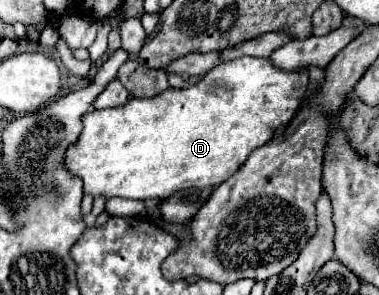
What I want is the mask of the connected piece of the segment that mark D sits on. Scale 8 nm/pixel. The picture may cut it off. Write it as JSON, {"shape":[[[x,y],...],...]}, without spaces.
{"shape":[[[240,57],[216,65],[206,77],[186,89],[168,89],[156,97],[140,99],[130,97],[126,105],[90,111],[84,115],[82,135],[76,145],[68,147],[66,167],[82,177],[84,193],[98,197],[124,197],[124,199],[150,199],[170,197],[180,189],[202,189],[226,181],[238,167],[250,157],[256,147],[266,145],[278,127],[286,127],[288,121],[300,109],[306,95],[310,75],[308,71],[284,71],[268,57]]]}

